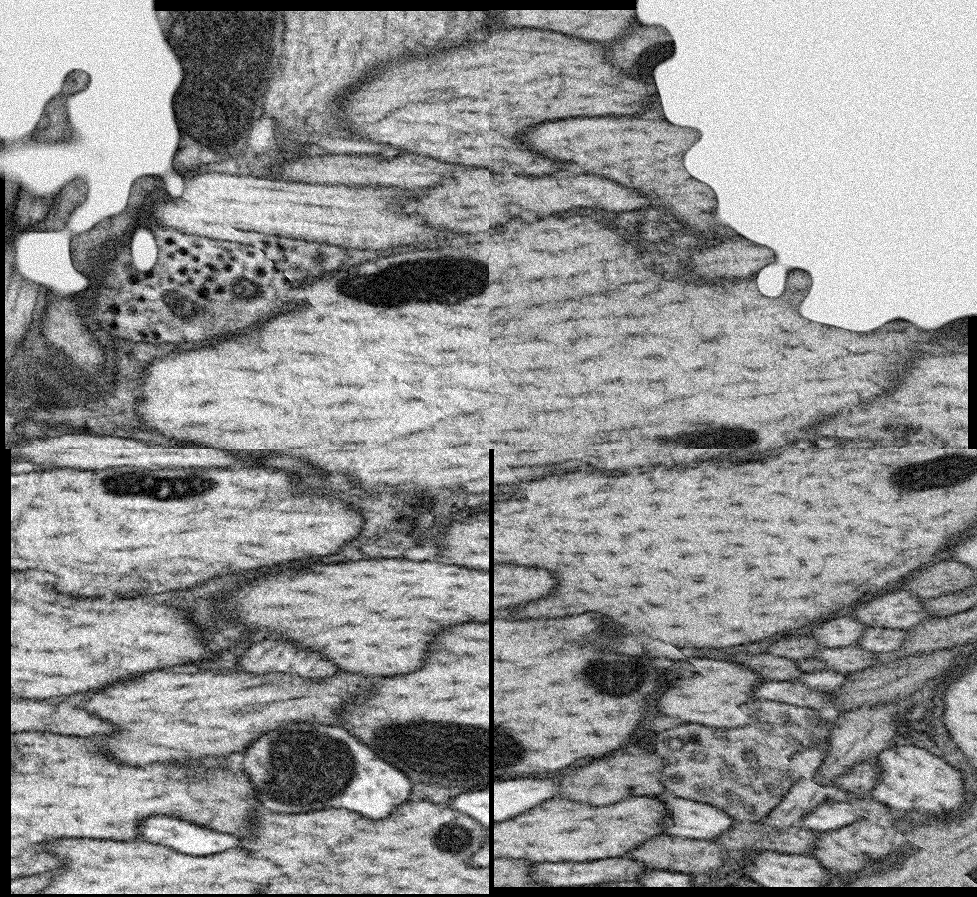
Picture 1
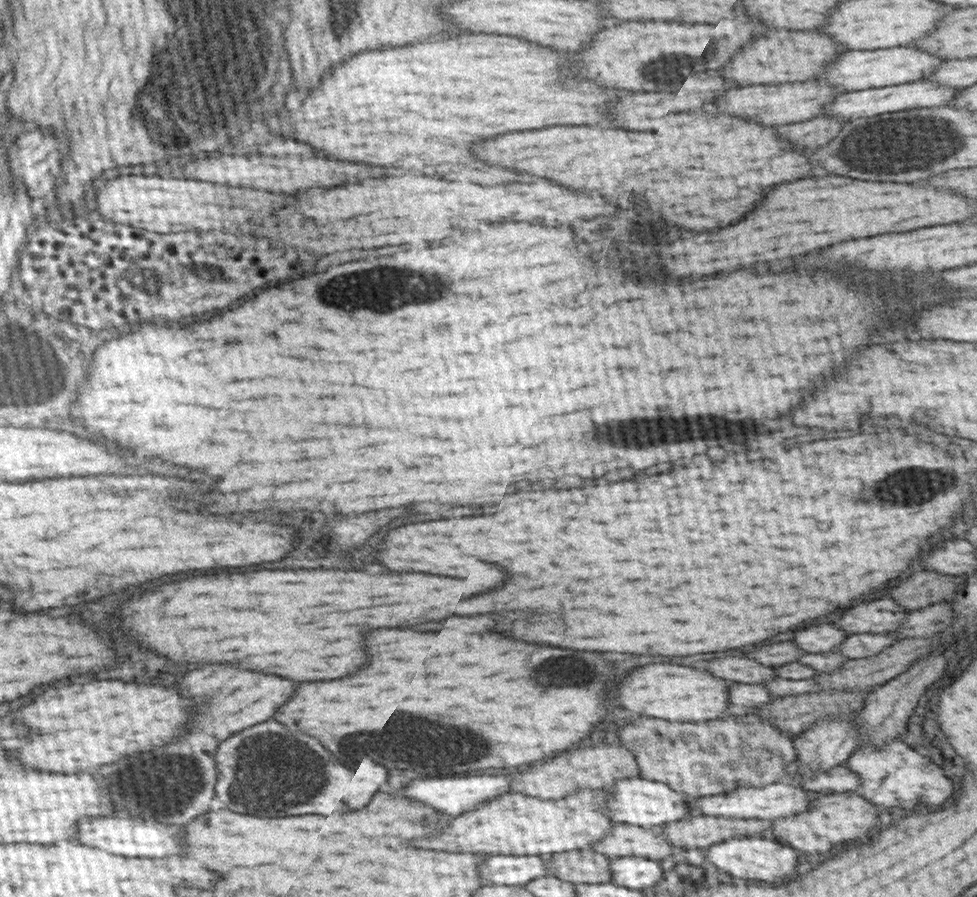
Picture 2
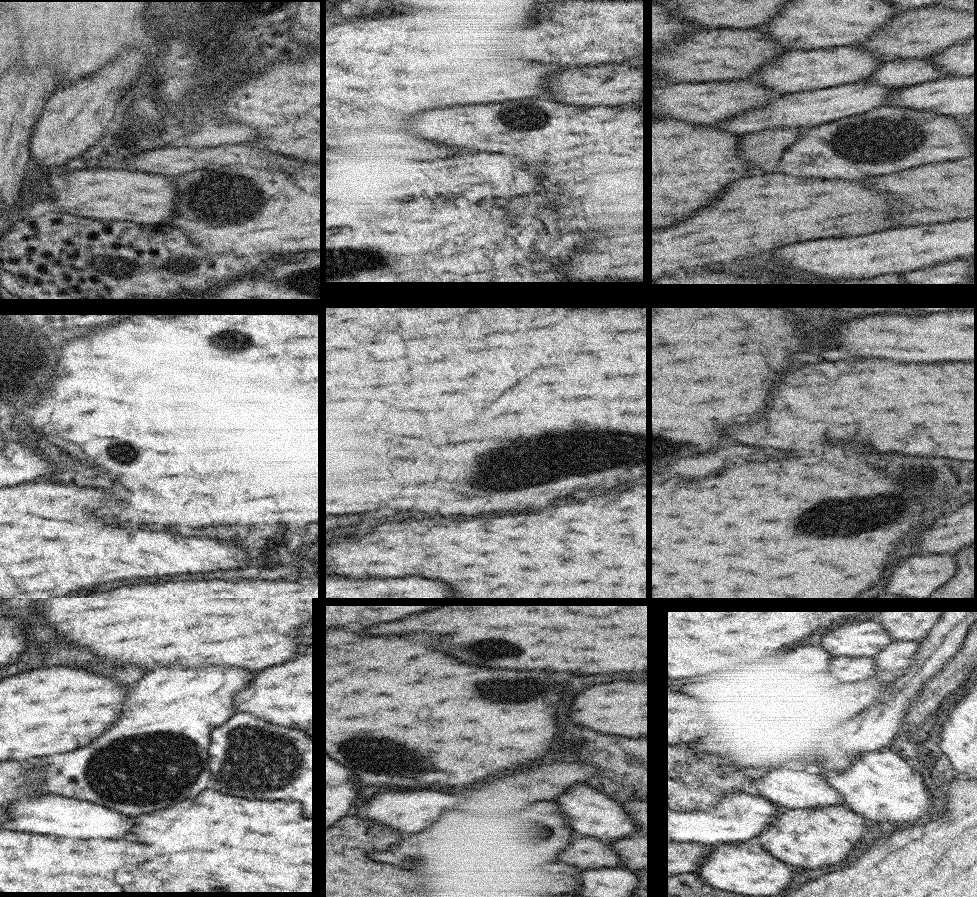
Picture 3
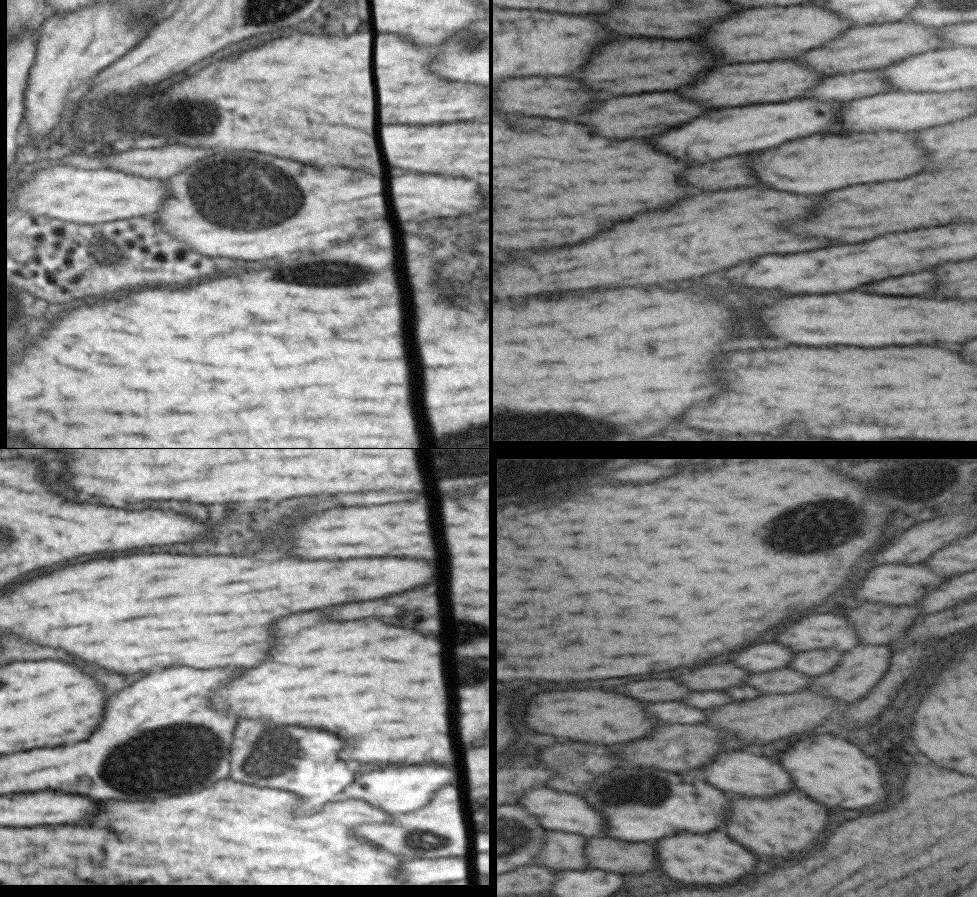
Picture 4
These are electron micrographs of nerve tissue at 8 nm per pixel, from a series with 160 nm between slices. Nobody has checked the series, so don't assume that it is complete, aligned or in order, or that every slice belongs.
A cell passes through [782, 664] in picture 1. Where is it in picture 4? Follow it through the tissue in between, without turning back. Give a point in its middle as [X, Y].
[651, 691]

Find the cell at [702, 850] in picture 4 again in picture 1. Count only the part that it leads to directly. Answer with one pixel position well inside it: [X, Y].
[788, 875]

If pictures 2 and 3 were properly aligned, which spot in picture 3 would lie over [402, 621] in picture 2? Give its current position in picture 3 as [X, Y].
[402, 618]

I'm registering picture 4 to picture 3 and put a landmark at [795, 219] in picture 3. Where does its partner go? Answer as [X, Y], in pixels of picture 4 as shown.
[794, 227]

